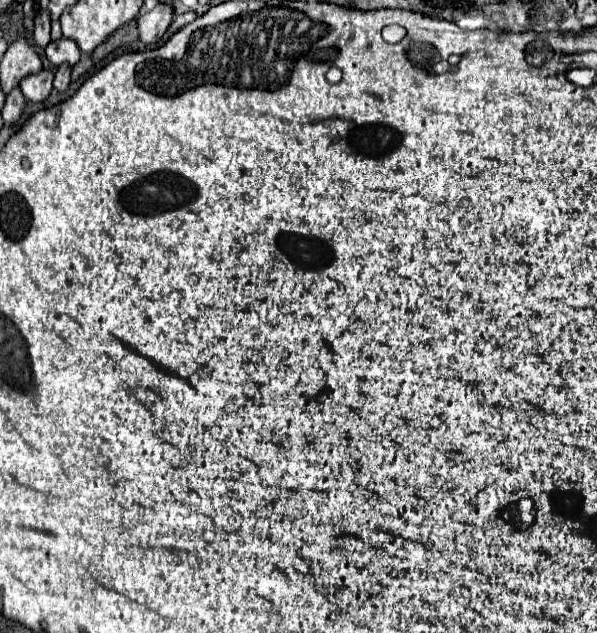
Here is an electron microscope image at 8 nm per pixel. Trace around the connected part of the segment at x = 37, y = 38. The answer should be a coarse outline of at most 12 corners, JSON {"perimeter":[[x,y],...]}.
{"perimeter":[[48,11],[36,15],[34,43],[42,49],[50,43]]}

